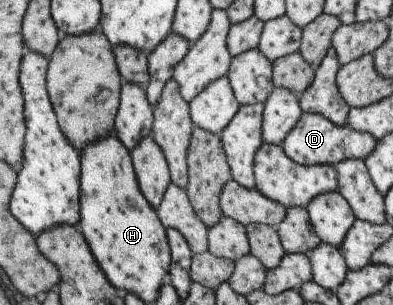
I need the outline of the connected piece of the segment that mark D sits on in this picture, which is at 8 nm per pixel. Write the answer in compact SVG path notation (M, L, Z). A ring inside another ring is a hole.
M302 112L280 146L285 155L300 166L314 166L315 164L332 166L349 158L363 161L365 156L373 151L375 142L376 139L369 133L353 131L346 124L338 126L321 114Z

